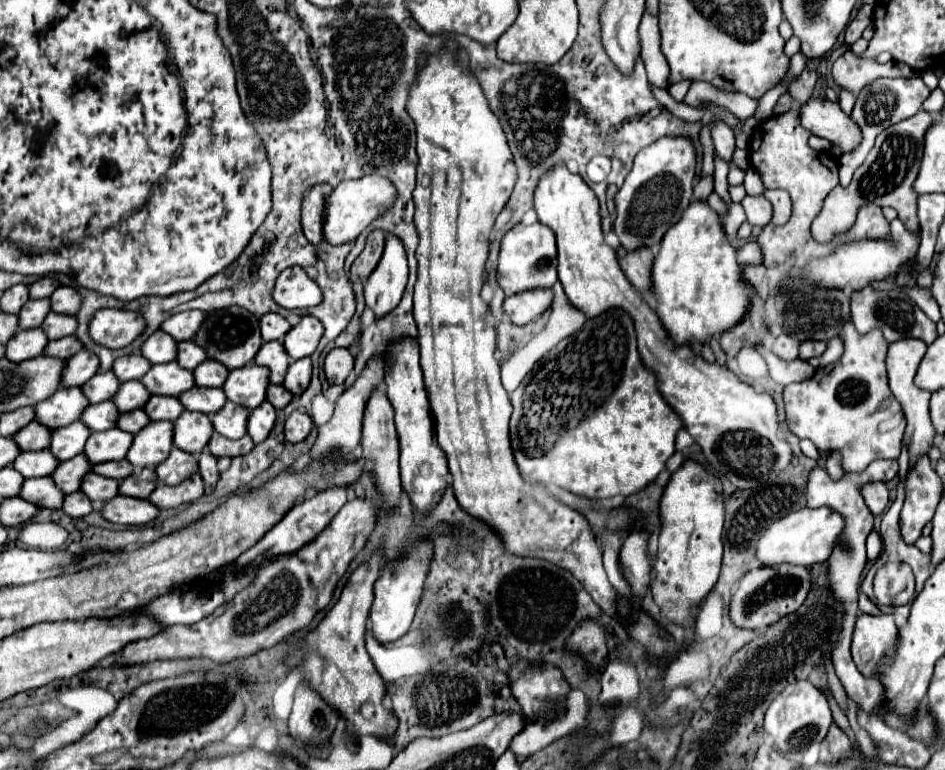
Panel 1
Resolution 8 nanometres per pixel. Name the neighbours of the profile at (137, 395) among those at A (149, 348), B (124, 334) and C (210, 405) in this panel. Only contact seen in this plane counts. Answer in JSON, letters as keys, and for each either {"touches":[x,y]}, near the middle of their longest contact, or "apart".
{"A":"apart","B":"apart","C":"apart"}

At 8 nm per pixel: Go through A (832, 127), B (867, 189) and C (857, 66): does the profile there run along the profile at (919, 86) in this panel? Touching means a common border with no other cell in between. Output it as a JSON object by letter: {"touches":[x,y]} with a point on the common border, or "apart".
{"A":{"touches":[858,129]},"B":{"touches":[892,125]},"C":{"touches":[886,77]}}

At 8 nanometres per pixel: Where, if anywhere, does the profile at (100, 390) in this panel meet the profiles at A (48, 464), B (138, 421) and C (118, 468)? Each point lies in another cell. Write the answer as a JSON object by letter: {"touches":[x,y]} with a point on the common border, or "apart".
{"A":"apart","B":"apart","C":"apart"}

